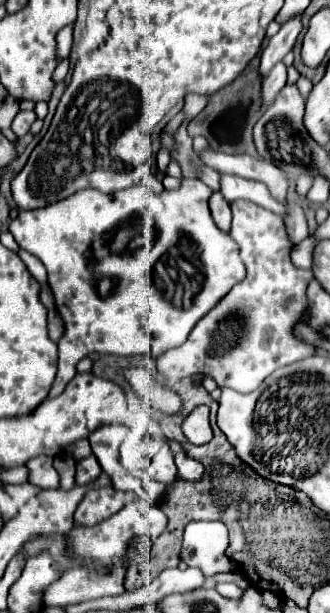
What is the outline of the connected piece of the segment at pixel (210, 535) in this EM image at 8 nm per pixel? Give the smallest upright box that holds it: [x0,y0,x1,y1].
[181,522,237,578]

